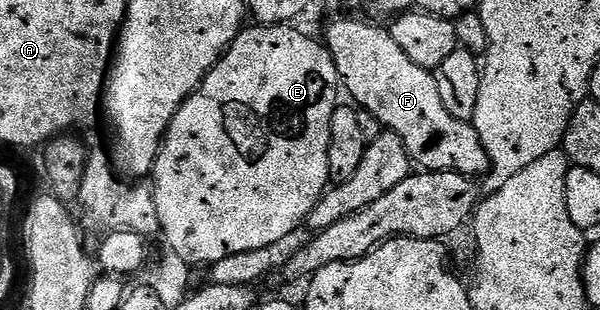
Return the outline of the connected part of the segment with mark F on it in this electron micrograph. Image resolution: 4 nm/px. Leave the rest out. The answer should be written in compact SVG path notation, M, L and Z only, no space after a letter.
M341 17L338 21L330 23L325 37L324 40L327 42L327 48L333 57L344 92L346 89L354 97L352 100L360 108L371 111L371 115L375 115L375 119L379 119L379 123L388 132L400 135L410 158L416 164L418 161L421 164L418 166L422 170L435 173L455 171L464 177L474 179L488 174L489 156L472 124L468 121L455 119L451 115L451 111L447 111L447 107L443 107L443 99L439 99L436 76L430 70L411 63L411 59L407 59L407 55L403 55L403 47L399 47L399 43L395 43L392 32L388 28L380 29L377 25L356 21L353 17Z

